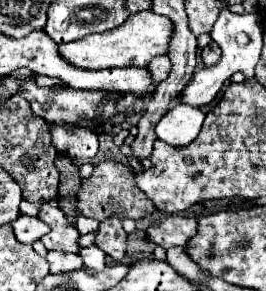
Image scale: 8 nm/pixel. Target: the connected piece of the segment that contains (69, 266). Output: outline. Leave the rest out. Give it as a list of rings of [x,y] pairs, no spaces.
[[[47,252],[47,262],[51,266],[51,274],[69,272],[83,266],[79,254],[73,254],[73,252]]]

